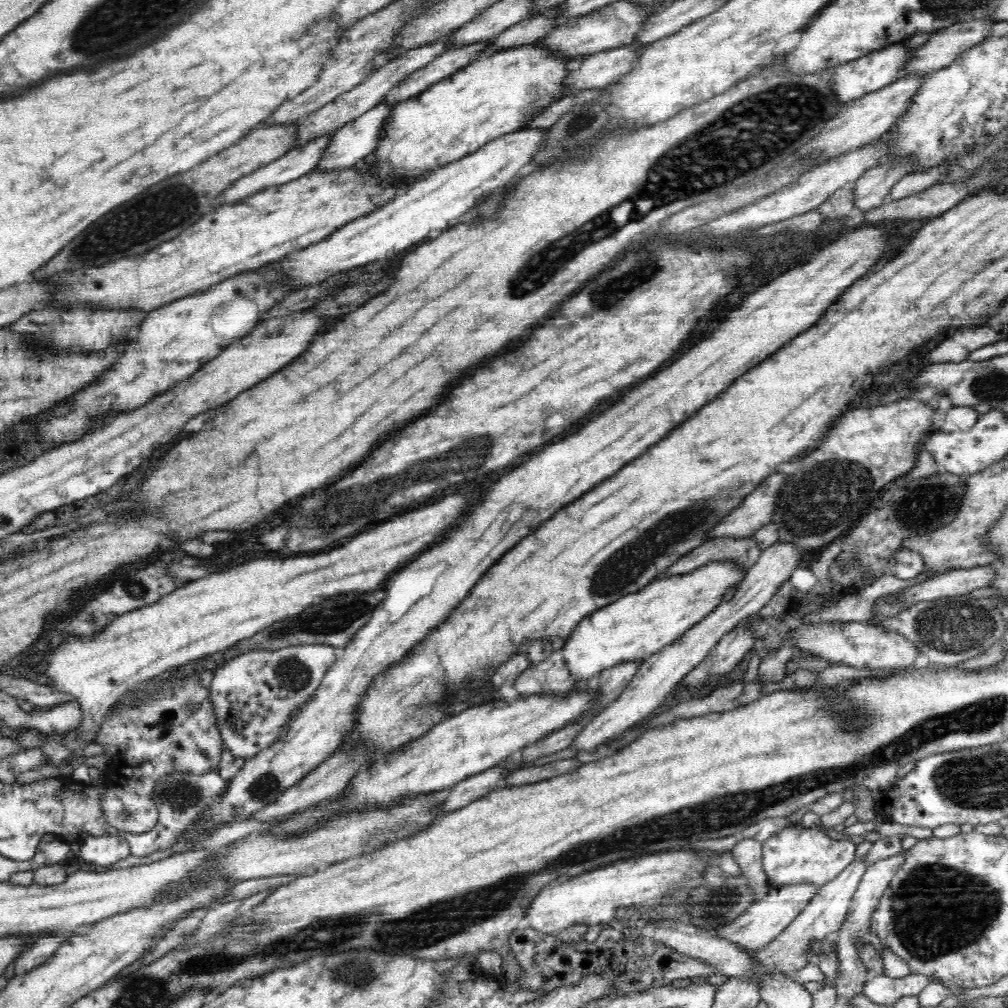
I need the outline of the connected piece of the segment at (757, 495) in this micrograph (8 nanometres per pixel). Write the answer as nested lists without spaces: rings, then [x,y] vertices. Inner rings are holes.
[[[772,474],[760,486],[746,496],[744,503],[736,508],[730,516],[724,516],[716,528],[712,528],[708,539],[720,537],[747,537],[754,535],[762,526],[772,520],[772,514],[776,513],[778,494],[788,482],[788,475]]]

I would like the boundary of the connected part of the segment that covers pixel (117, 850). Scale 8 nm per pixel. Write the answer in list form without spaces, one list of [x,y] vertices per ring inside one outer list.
[[[114,834],[89,836],[80,846],[82,859],[98,864],[98,867],[110,867],[131,855],[128,842]]]

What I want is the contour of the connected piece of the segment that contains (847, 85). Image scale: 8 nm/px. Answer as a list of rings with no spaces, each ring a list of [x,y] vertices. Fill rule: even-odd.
[[[900,41],[899,43],[888,45],[884,49],[872,51],[866,56],[861,56],[838,67],[830,78],[830,81],[832,81],[832,92],[836,93],[838,103],[845,106],[853,100],[862,98],[871,92],[876,92],[888,86],[888,84],[892,84],[904,70],[904,66],[914,50],[906,49],[904,42]]]

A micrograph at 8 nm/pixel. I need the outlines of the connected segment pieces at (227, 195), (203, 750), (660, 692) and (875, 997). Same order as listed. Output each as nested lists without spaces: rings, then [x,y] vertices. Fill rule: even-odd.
[[[326,133],[314,140],[309,140],[306,144],[296,145],[278,160],[265,164],[252,174],[238,179],[223,192],[223,202],[235,203],[269,186],[278,186],[312,172],[320,162],[322,152],[330,142],[333,133]]]
[[[189,676],[182,682],[160,686],[142,701],[138,708],[136,708],[136,699],[133,705],[132,702],[123,704],[118,701],[116,708],[104,718],[95,741],[105,746],[104,754],[107,752],[112,755],[99,781],[106,787],[104,798],[100,800],[102,812],[112,828],[127,834],[149,831],[157,823],[159,812],[152,795],[159,778],[169,775],[172,771],[201,775],[212,769],[220,770],[218,763],[223,738],[220,736],[209,689],[199,683],[198,676]]]
[[[776,541],[765,548],[759,556],[758,562],[746,570],[745,577],[741,580],[733,598],[720,603],[708,616],[704,617],[696,626],[686,631],[678,640],[664,646],[655,652],[648,660],[641,663],[634,678],[624,687],[612,704],[600,711],[585,727],[574,737],[571,746],[577,752],[591,752],[601,744],[612,742],[628,729],[638,726],[647,720],[655,711],[659,711],[664,698],[673,692],[685,676],[694,670],[708,653],[718,644],[722,636],[728,634],[744,618],[757,614],[762,610],[770,598],[778,592],[778,588],[790,580],[792,572],[802,562],[802,551],[794,543]]]
[[[876,975],[876,976],[871,976],[870,979],[868,980],[868,982],[866,982],[866,986],[864,986],[864,994],[866,995],[866,998],[870,1001],[870,1002],[874,1002],[874,1004],[879,1004],[879,1005],[892,1005],[896,1002],[896,1000],[898,1000],[899,998],[902,998],[902,996],[918,996],[918,994],[922,993],[922,990],[924,990],[924,988],[926,988],[926,986],[928,986],[928,984],[930,984],[930,982],[939,982],[939,984],[943,984],[943,986],[945,986],[945,988],[949,988],[949,992],[952,994],[958,994],[960,992],[964,992],[964,990],[968,990],[968,989],[964,989],[964,987],[962,986],[954,986],[954,984],[946,984],[944,985],[944,983],[940,983],[940,981],[936,980],[936,979],[932,979],[930,977],[926,977],[923,975],[909,975],[906,976],[905,978],[900,978],[900,979],[892,979],[889,977],[886,977],[885,975]]]

